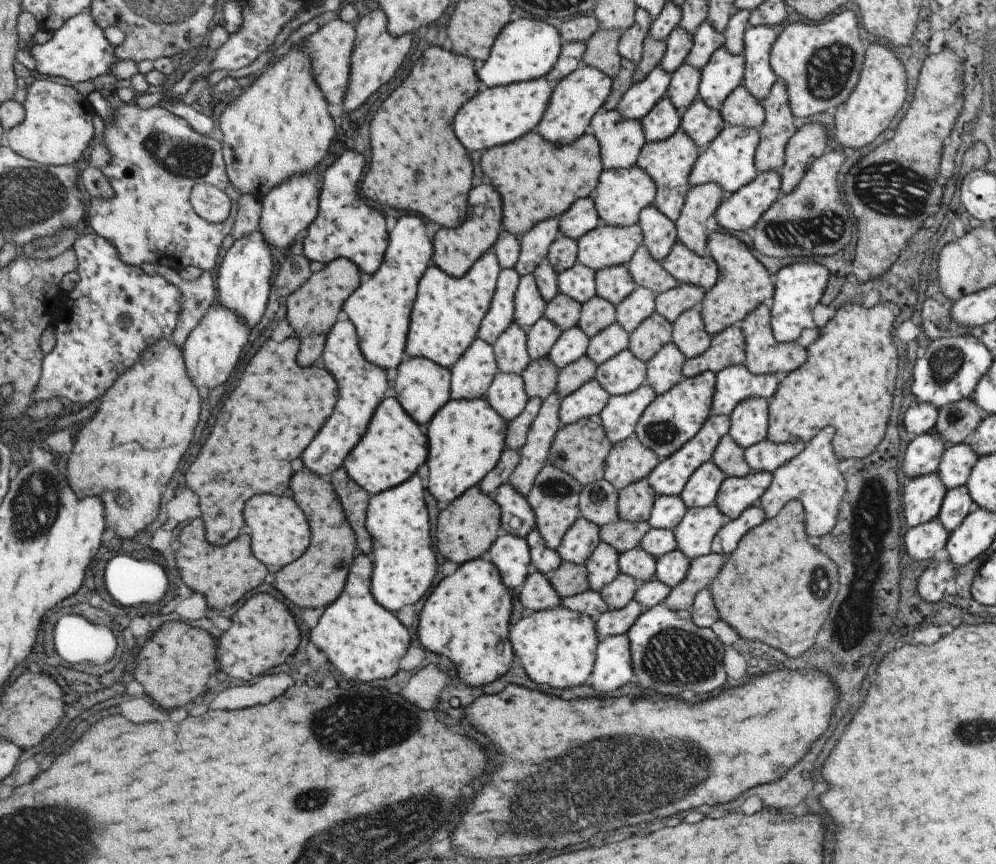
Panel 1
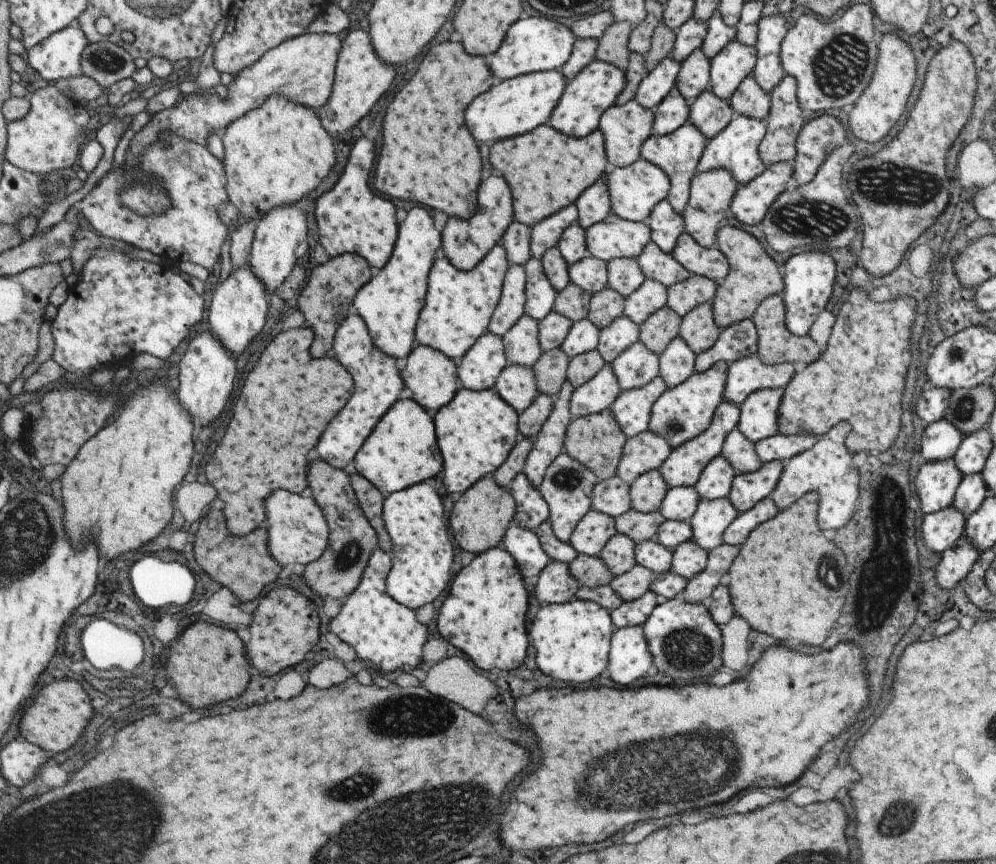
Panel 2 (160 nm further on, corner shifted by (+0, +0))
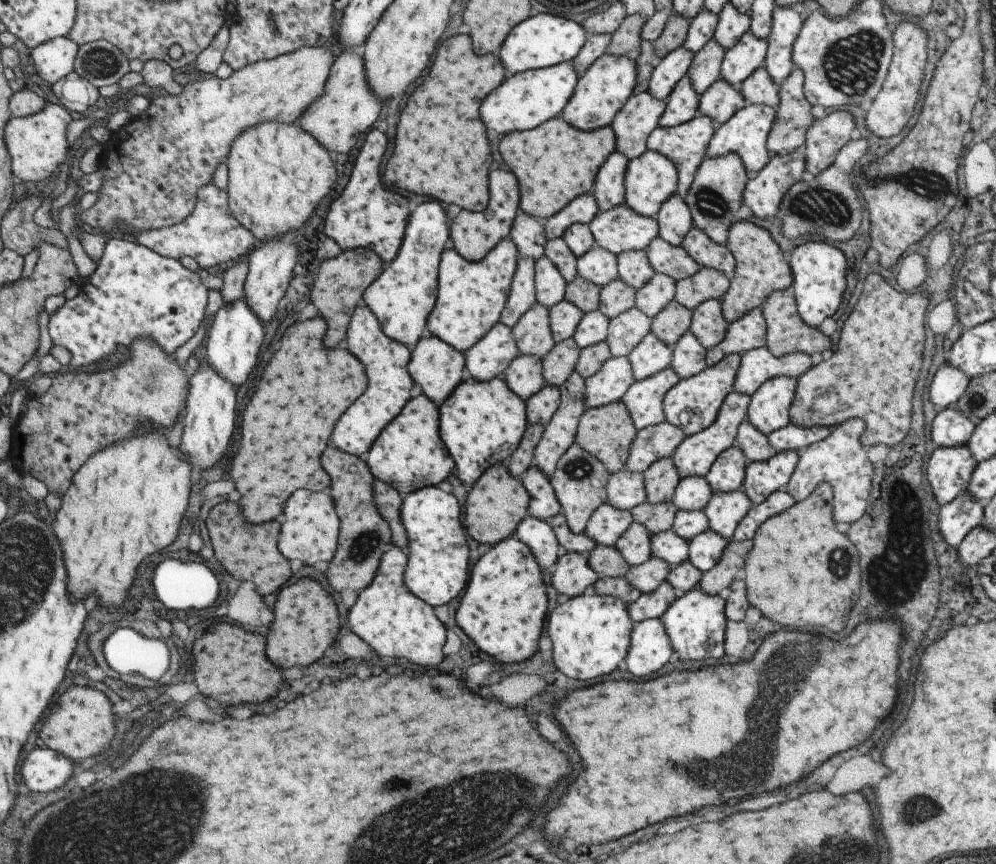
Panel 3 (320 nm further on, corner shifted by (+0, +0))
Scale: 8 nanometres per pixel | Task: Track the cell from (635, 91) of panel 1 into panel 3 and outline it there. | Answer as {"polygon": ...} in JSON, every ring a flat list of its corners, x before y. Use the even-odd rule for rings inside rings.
{"polygon":[[677,47,669,52,651,71,648,90,656,99,665,100,673,90,675,83,686,74,693,53,683,47]]}

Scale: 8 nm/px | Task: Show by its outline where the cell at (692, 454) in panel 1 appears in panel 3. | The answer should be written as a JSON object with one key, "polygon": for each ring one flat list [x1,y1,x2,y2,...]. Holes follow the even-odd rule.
{"polygon":[[735,391,729,392,718,408,715,420,707,427,695,434,685,437,670,456,680,478,688,476,705,476,713,461,726,448,735,444,736,430,741,421,746,418,746,410,750,396]]}

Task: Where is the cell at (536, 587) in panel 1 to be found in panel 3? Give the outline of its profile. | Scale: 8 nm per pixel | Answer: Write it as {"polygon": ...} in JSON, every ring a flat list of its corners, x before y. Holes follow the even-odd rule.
{"polygon":[[563,551,551,568,551,584,558,594,577,596,589,591,598,574,581,553]]}

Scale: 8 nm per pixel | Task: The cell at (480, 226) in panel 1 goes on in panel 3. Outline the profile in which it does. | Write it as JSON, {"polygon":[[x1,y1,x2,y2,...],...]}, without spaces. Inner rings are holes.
{"polygon":[[495,168,489,172,489,206,481,212,461,210,452,220,449,238,453,250,469,262,481,260,501,239,508,237,518,209,517,180,509,170]]}

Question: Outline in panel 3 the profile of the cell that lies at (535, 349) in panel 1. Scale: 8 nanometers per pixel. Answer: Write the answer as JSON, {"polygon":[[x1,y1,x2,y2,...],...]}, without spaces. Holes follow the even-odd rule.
{"polygon":[[561,299,548,310,549,328,554,344,572,338,582,312,568,300]]}

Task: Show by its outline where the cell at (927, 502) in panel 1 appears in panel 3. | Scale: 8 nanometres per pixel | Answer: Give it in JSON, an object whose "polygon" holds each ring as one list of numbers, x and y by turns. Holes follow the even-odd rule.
{"polygon":[[968,446,937,447,927,462,925,474,934,499,944,505,965,492,977,462]]}

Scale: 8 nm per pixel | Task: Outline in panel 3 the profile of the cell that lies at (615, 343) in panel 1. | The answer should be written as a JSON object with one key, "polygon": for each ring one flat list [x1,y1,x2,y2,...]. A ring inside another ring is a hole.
{"polygon":[[633,306,608,322,607,343,610,356,627,356,635,345,650,332,651,318]]}

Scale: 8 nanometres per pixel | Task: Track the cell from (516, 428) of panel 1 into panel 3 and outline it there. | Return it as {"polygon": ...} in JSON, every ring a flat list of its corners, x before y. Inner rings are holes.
{"polygon":[[545,385,526,401,526,424,545,426,560,403,560,392,553,385]]}

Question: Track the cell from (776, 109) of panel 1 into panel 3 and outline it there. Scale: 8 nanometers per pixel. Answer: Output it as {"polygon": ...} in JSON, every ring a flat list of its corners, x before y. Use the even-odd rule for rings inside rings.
{"polygon":[[793,68,778,85,776,118,766,138,770,156,784,155,803,147,805,133,815,120,811,115,811,105,802,93,803,83,803,71]]}

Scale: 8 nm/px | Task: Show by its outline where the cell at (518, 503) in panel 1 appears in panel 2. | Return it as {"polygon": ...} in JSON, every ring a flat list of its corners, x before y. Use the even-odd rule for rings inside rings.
{"polygon":[[517,473,510,482,509,492,516,504,512,522,523,528,535,528,548,518,548,506,523,473]]}

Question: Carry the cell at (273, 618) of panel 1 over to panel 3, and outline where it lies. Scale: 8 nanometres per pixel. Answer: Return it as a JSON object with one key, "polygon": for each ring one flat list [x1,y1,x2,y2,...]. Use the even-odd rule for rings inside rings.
{"polygon":[[301,577,288,587,281,588,274,606,275,620,264,630,268,638,269,658,282,670,291,666,309,666,333,644,339,618,333,598,315,582,313,577]]}

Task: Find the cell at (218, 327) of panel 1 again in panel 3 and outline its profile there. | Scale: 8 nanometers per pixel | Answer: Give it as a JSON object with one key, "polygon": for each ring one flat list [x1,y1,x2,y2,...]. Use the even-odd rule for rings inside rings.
{"polygon":[[209,362,201,370,197,368,190,378,189,388,180,449,184,452,184,460,193,470,209,470,225,458,231,446,231,438,237,430,237,390,233,383,225,380]]}

